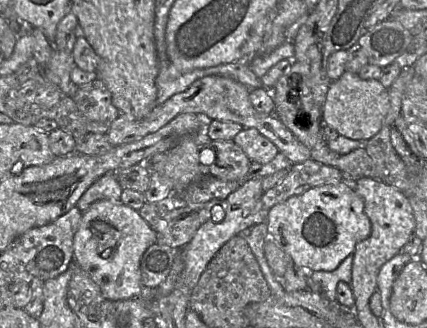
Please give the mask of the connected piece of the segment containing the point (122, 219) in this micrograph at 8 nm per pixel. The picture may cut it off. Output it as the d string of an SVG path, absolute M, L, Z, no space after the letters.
M102 199L94 202L82 213L73 239L73 258L90 278L99 286L102 295L111 301L129 300L142 295L140 261L144 252L157 243L156 231L139 215L138 211L124 205Z

